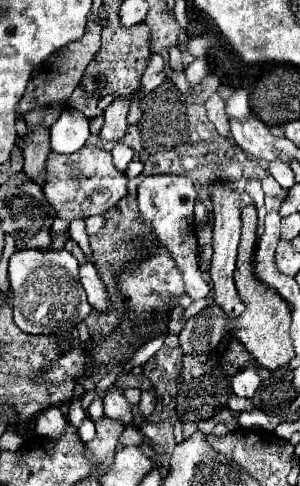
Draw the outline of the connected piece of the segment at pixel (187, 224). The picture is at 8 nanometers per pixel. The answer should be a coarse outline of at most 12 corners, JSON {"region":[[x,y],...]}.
{"region":[[147,176],[137,202],[161,244],[175,258],[185,294],[209,294],[197,266],[187,176]]}

